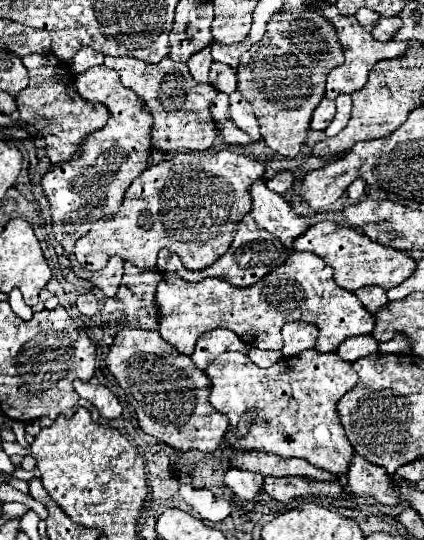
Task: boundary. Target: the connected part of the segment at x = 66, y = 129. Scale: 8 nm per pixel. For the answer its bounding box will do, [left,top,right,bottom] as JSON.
[16,51,110,165]

